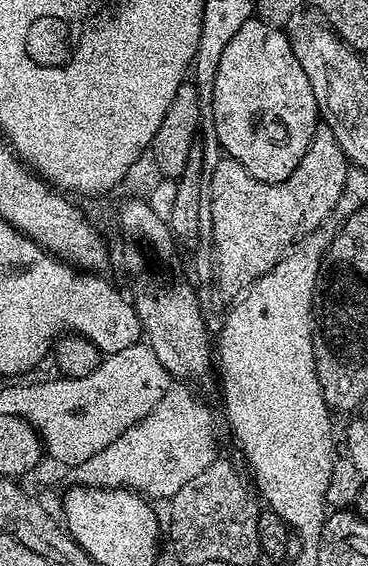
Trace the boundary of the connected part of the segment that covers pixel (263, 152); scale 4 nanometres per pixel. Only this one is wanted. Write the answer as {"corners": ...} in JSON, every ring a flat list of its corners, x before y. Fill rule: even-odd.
{"corners":[[259,17,248,19,226,50,222,52,222,61,214,65,216,76,212,79,212,127,214,138,227,158,238,161,246,173,253,175,260,183,281,183,298,169,306,149,321,118,315,103,310,80,302,65,298,63,290,41,277,24,269,23]]}

